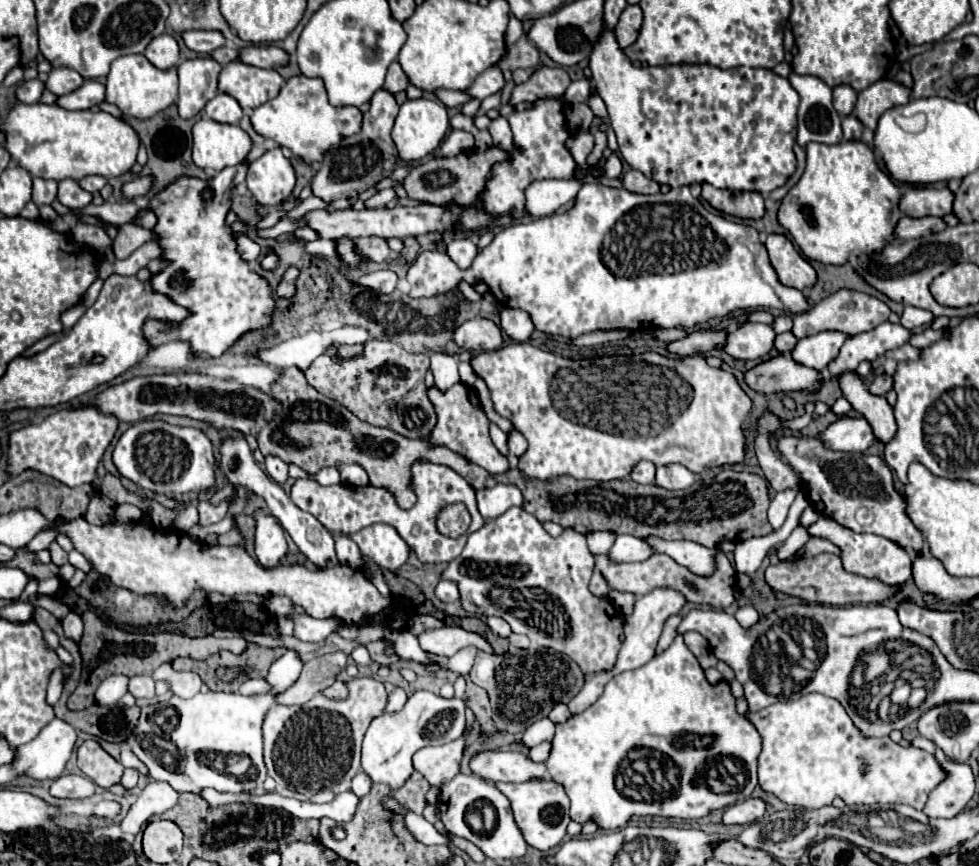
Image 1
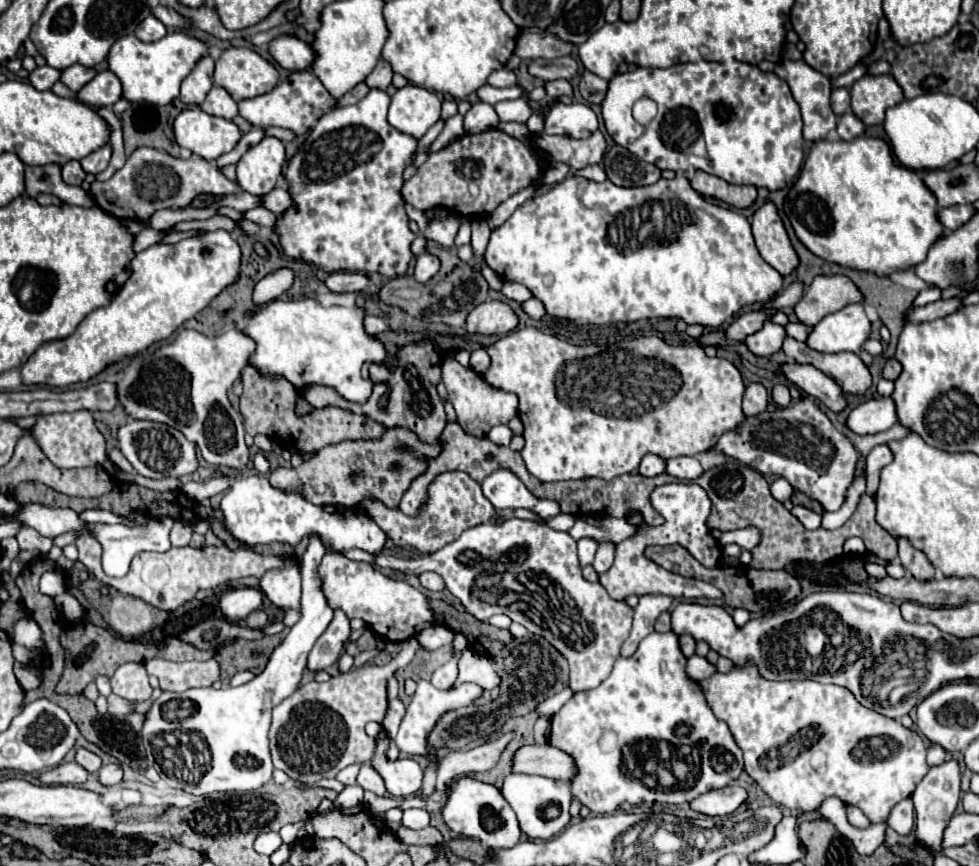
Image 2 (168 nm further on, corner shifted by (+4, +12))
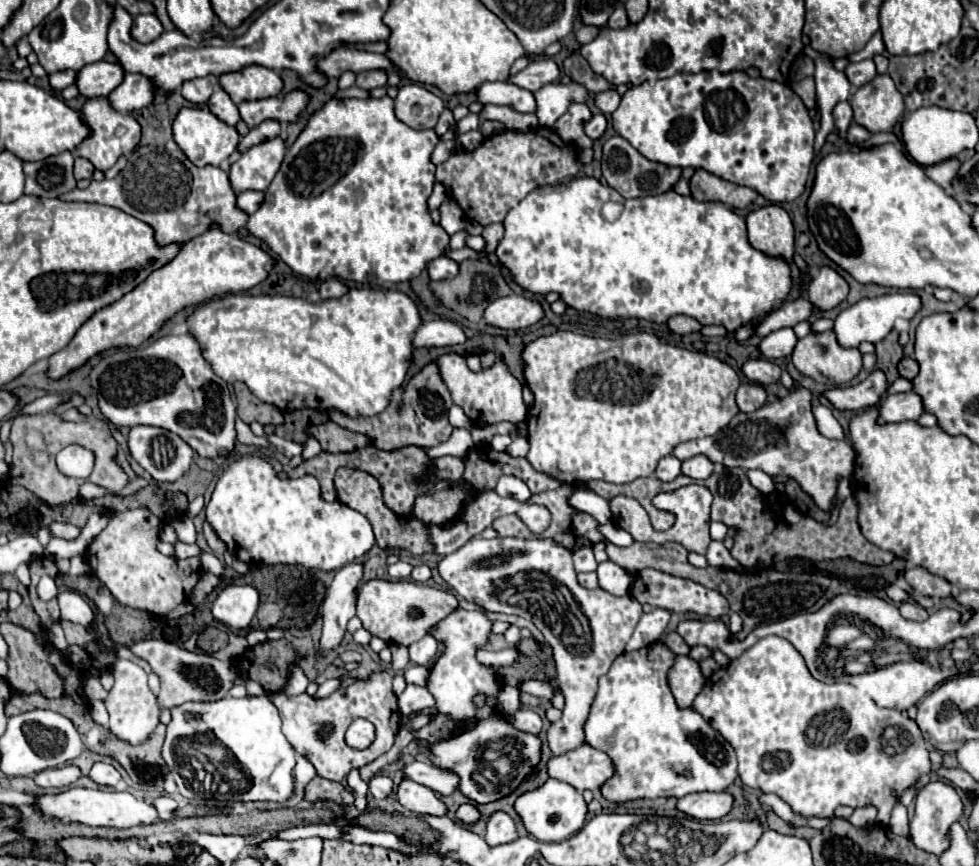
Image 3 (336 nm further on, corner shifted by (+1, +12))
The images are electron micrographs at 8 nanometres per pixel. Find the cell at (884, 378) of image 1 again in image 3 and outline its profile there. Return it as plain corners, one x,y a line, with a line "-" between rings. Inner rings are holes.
903,358
903,360
899,362
897,370
899,370
899,374
901,374
903,378
907,378
907,380
913,380
913,376
917,376
917,372
919,372
917,362
915,362
913,358

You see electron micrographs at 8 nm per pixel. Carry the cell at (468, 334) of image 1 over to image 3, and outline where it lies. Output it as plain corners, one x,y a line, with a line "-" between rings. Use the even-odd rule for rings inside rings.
511,294
507,298
497,298
483,312
483,320
489,326
501,328
501,330
527,328
537,324
541,318
543,318
541,304
517,294

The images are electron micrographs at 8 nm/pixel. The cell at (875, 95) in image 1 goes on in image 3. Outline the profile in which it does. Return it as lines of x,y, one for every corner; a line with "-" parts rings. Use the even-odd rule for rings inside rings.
879,74
871,82
867,82
865,86
859,86
853,92
853,96
849,98
849,102
853,106
853,120
857,124
865,126
869,132
889,132
895,126
895,122
901,118
903,110
905,110
903,96
895,88
895,84
893,84
889,74

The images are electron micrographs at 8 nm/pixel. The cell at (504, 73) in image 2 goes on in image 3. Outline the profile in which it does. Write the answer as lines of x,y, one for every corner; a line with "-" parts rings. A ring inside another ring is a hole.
537,58
537,60
531,60
529,66
525,70
521,70
519,74
509,76
507,82
535,92
537,88
541,88
545,84
551,84
555,80
559,80
557,64
551,58

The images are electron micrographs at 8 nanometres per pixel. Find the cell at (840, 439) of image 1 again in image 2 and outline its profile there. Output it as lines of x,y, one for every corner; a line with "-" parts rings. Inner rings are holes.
878,398
878,400
866,400
860,406
856,406
850,416
846,426
864,436
864,434
876,434
892,428
898,422
896,414
896,404
892,398

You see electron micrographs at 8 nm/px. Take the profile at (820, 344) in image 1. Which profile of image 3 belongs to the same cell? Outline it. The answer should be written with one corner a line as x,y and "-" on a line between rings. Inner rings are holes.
895,292
895,294
887,294
887,296
877,296
877,298
863,298
857,304
847,306
845,310
839,312
839,316
835,318
833,332
837,336
839,346
843,346
843,348
857,348
863,340
877,344
891,332
893,322
897,318
911,320
919,308
921,308
921,300
915,292

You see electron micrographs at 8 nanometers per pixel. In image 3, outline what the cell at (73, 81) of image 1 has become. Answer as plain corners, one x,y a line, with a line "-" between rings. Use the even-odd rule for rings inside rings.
93,62
87,64
85,68
81,68
77,72
77,88
79,94
85,98
99,98
99,96
107,96
113,88
117,88
117,84
121,84
125,72
119,64
111,64
111,62

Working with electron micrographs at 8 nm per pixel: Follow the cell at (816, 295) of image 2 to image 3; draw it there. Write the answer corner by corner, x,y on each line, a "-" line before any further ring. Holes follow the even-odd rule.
823,266
807,290
807,300
817,310
829,312
835,306
839,306
847,298
847,294
849,294
849,286
845,278
839,276
833,268

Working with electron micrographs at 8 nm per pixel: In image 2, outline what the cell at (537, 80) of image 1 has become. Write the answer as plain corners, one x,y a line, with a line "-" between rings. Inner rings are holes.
554,80
554,82
546,82
546,90
550,98
560,98
560,96
574,96
572,86
568,80

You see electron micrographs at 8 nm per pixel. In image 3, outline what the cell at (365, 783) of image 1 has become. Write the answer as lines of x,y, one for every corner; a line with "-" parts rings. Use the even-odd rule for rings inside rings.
385,774
373,776
373,778
369,780
369,792
371,792
375,798
379,798
379,800
387,798
387,796
393,792
393,782
391,782
391,778
387,778

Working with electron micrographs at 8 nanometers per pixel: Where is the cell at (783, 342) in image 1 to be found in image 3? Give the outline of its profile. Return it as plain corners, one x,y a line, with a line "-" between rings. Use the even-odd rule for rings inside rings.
833,332
807,334
793,350
795,368
819,382
819,372
837,386
851,382
861,372
861,352
857,348
839,348

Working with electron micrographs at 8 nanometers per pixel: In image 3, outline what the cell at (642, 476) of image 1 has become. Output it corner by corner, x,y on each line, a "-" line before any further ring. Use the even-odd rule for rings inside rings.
669,454
669,456
665,456
665,458
661,458
661,460
657,462
655,476
657,476
659,480
671,482
671,480
675,480
679,474
681,474
681,462
679,462
673,454

